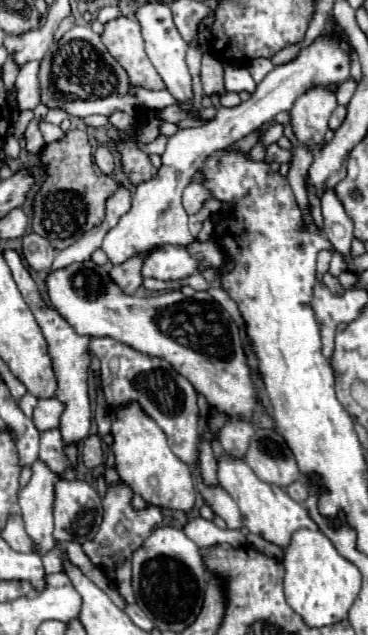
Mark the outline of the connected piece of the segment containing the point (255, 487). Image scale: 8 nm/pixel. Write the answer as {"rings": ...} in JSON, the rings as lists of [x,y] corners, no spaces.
{"rings":[[[221,459],[217,477],[219,485],[237,501],[243,515],[243,525],[249,529],[249,533],[261,535],[263,539],[285,549],[297,529],[317,529],[317,523],[309,517],[309,511],[301,503],[293,501],[281,487],[263,483],[243,459]]]}

